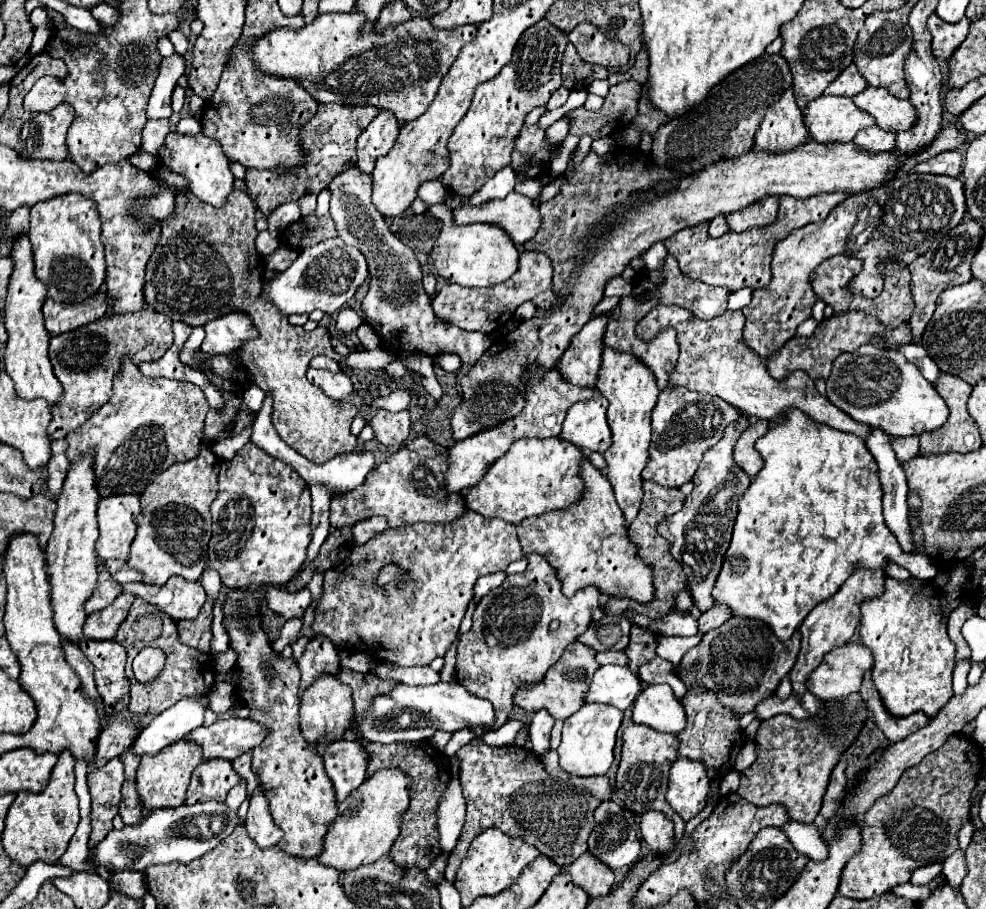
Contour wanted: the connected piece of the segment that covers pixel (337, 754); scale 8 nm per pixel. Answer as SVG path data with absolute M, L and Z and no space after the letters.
M338 740L324 748L322 758L326 774L336 790L336 802L340 804L364 782L368 754L356 744L356 740Z

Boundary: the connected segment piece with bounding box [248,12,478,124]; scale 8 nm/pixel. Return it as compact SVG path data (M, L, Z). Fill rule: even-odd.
M358 12L348 14L320 14L314 18L312 24L306 24L304 28L272 28L272 32L252 40L248 44L252 52L254 66L268 76L280 76L296 80L314 100L318 102L338 102L338 104L370 104L378 108L392 110L398 118L398 122L406 122L412 118L418 118L432 102L440 80L452 66L452 62L458 58L464 44L472 42L478 28L476 26L464 26L456 32L444 32L432 28L432 24L416 16L408 24L400 24L396 28L388 28L382 34L358 34L360 24L364 24L364 16Z

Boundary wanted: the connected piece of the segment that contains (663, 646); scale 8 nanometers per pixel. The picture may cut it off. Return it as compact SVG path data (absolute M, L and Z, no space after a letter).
M662 636L660 638L660 646L658 646L658 656L672 662L674 666L680 664L682 656L696 646L702 640L702 636L690 636L690 638L682 638L682 636Z

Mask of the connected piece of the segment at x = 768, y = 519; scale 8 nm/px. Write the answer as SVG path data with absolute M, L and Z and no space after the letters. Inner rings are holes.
M790 410L788 416L786 416L786 422L772 424L768 434L762 436L756 442L756 450L764 458L764 468L754 476L746 496L738 504L738 516L736 516L736 524L734 524L734 532L732 532L732 542L730 542L730 548L726 550L722 570L720 570L720 574L716 578L716 584L714 584L714 590L712 590L712 598L716 600L716 604L726 606L732 612L732 616L760 620L760 622L770 626L770 630L776 634L776 638L788 640L788 636L792 636L792 632L798 630L798 626L804 622L804 618L810 614L810 610L818 602L832 598L838 592L838 588L842 586L842 582L852 572L856 572L860 568L878 568L878 570L882 570L882 568L888 566L890 560L900 562L902 556L904 556L904 568L908 568L914 578L932 580L932 576L936 576L936 564L928 556L914 554L914 552L910 552L910 554L902 552L896 536L892 532L888 532L888 526L886 526L884 514L882 514L882 486L880 486L880 480L878 480L878 474L876 474L876 460L872 458L866 444L858 436L834 430L834 428L824 426L824 424L816 424L810 418L806 418L806 414L802 414L798 410Z

